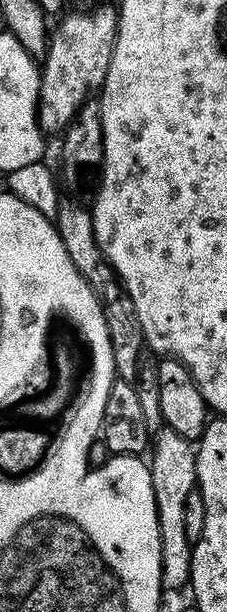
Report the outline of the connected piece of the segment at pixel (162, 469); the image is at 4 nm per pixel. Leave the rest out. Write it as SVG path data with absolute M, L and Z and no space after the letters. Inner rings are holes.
M165 427L153 434L148 464L152 475L152 495L156 499L156 515L160 523L162 584L167 590L190 584L190 564L194 551L188 533L184 531L184 503L198 484L197 458L195 446L188 439L184 439L184 435L176 435L176 431Z

